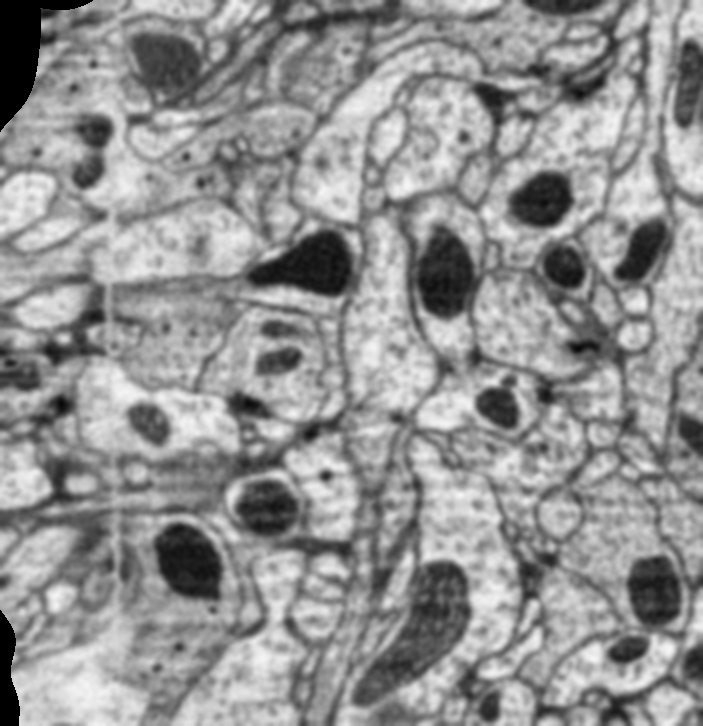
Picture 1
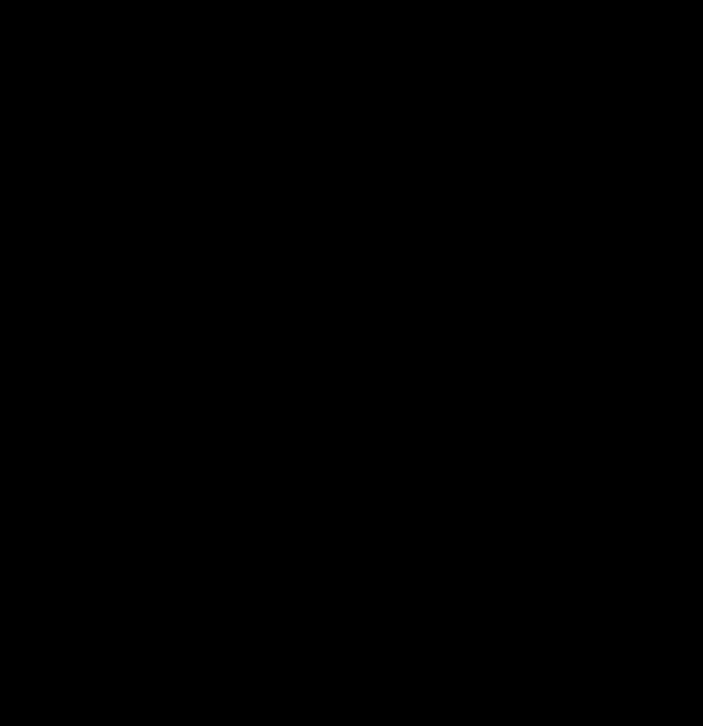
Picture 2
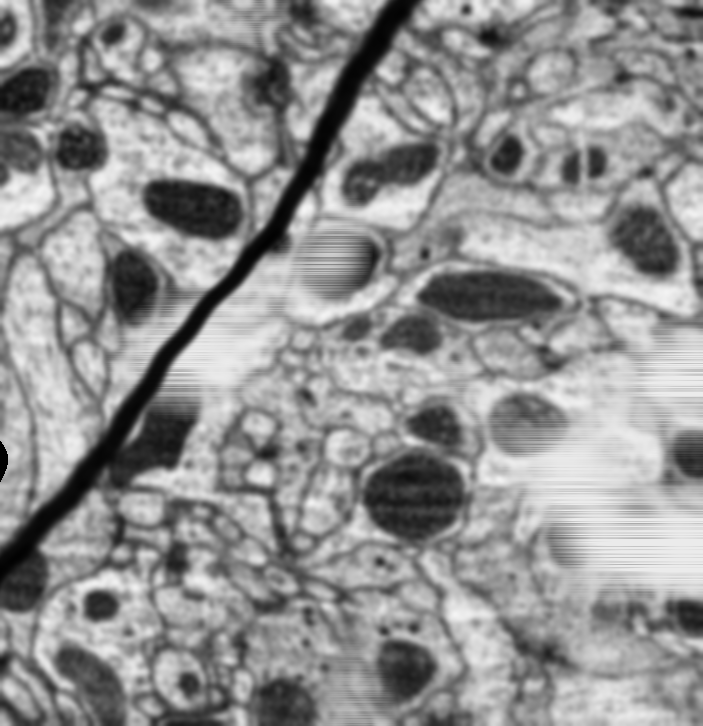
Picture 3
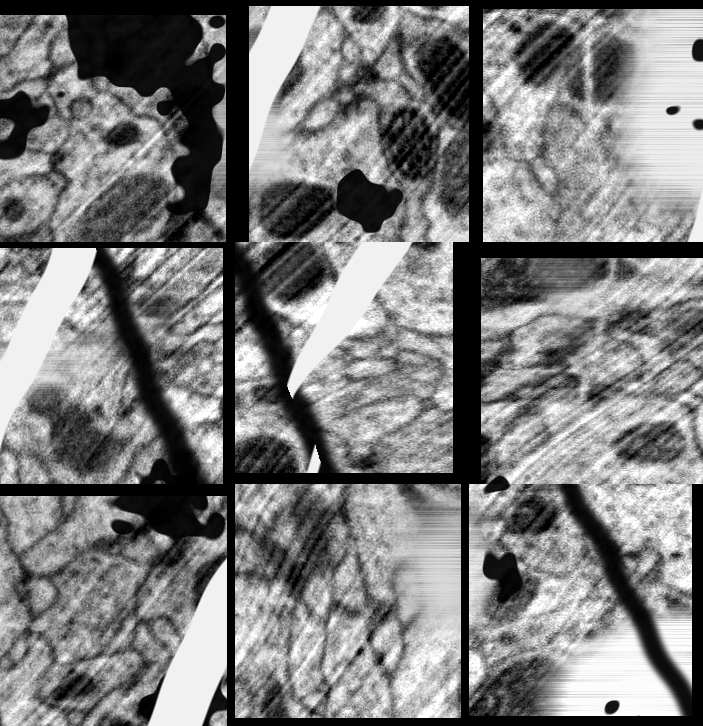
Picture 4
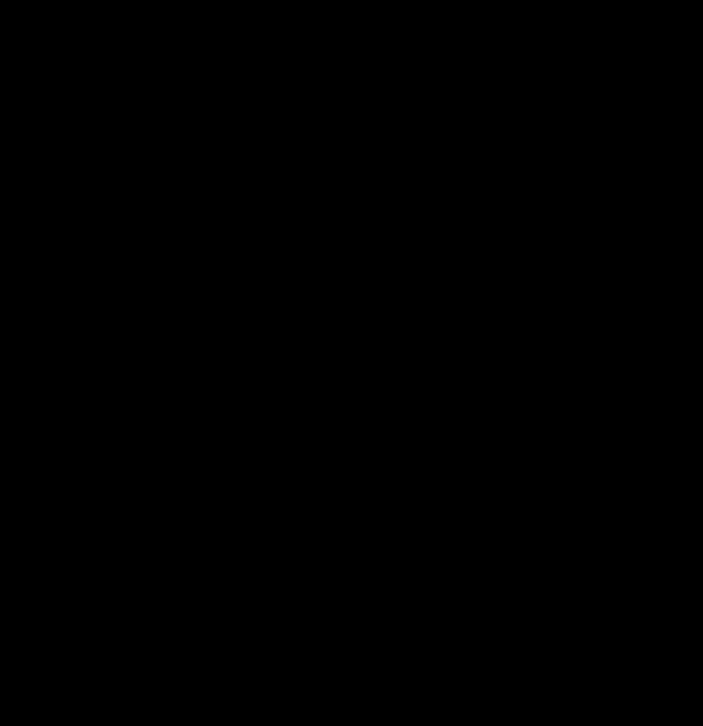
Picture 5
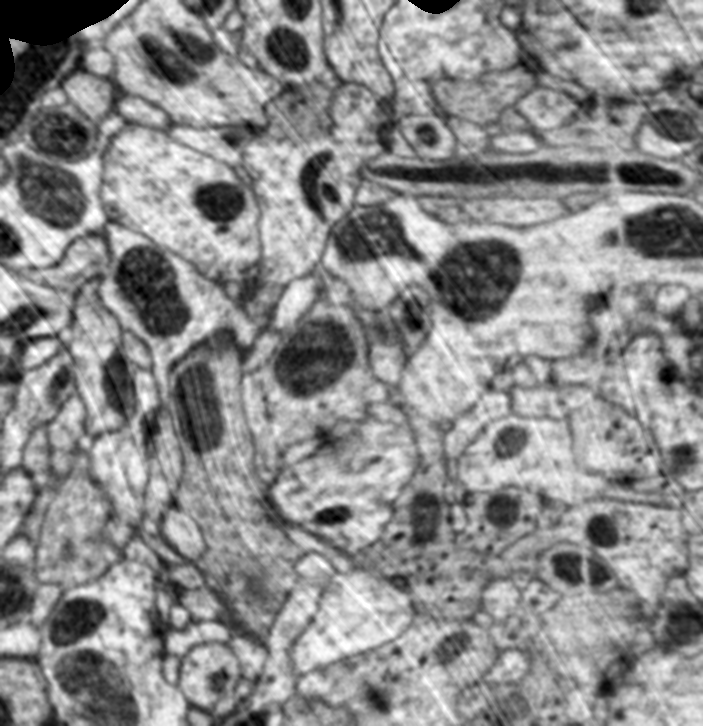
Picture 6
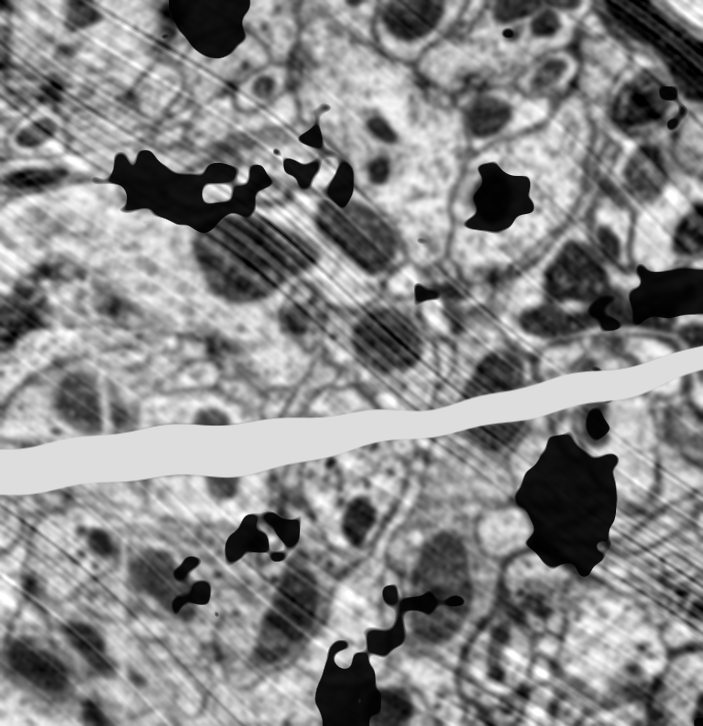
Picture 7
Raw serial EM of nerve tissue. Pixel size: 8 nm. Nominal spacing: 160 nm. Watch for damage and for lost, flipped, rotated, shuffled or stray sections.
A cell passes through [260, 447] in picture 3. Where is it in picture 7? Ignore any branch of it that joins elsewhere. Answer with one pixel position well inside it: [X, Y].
[387, 344]

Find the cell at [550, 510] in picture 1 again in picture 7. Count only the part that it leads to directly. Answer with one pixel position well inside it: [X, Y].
[511, 530]

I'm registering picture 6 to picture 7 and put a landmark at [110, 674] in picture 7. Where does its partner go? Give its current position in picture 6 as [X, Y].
[601, 642]

